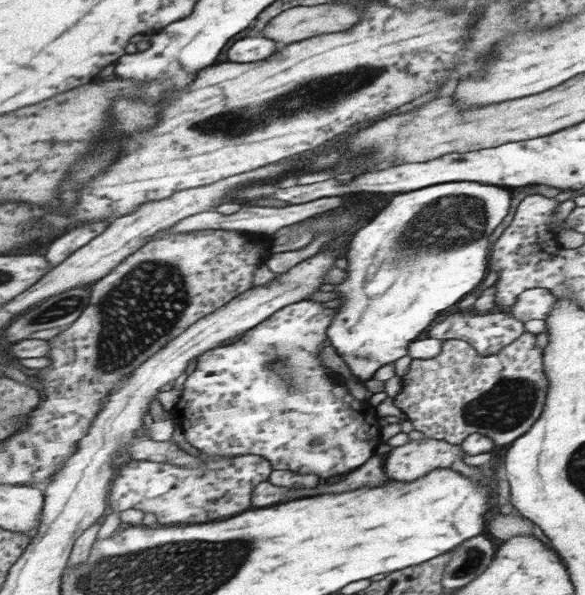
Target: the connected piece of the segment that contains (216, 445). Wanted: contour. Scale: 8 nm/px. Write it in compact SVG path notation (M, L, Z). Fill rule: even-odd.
M301 301L279 310L267 322L245 333L237 342L202 355L195 371L185 382L186 389L182 397L171 410L172 418L183 429L187 441L202 454L223 457L263 455L273 461L275 469L289 469L303 475L313 473L325 479L345 475L367 463L381 441L375 409L363 409L365 403L349 395L349 387L343 385L343 381L335 377L329 365L325 365L321 359L321 351L330 340L329 328L339 314L339 308L327 307L326 302ZM325 449L329 455L323 453ZM335 449L347 455L335 455Z

